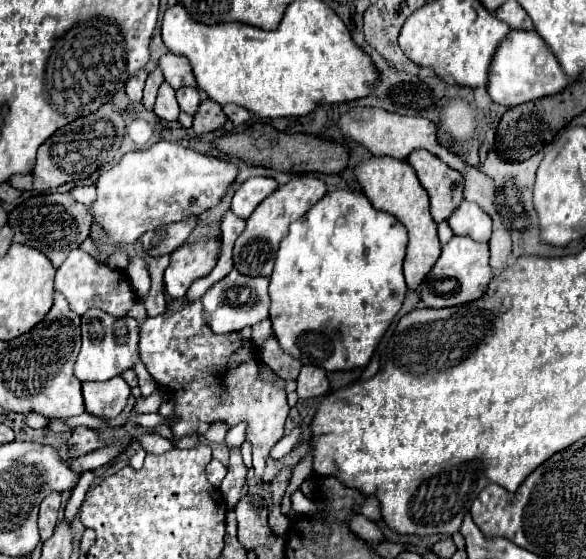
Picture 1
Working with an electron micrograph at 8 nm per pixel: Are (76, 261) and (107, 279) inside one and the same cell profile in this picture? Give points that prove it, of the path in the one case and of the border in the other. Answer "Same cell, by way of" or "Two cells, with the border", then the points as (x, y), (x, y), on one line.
Same cell, by way of (89, 276)

